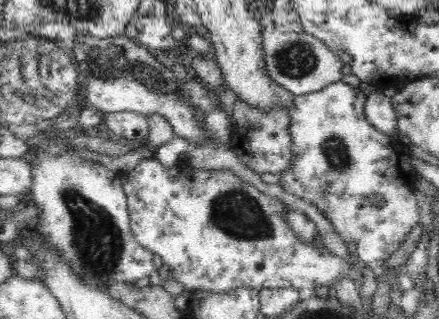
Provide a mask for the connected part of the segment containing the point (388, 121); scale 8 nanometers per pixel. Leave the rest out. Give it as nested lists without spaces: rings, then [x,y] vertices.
[[[373,91],[367,95],[364,112],[366,119],[376,127],[376,130],[387,135],[396,134],[396,109],[392,106],[391,98],[382,91]]]

